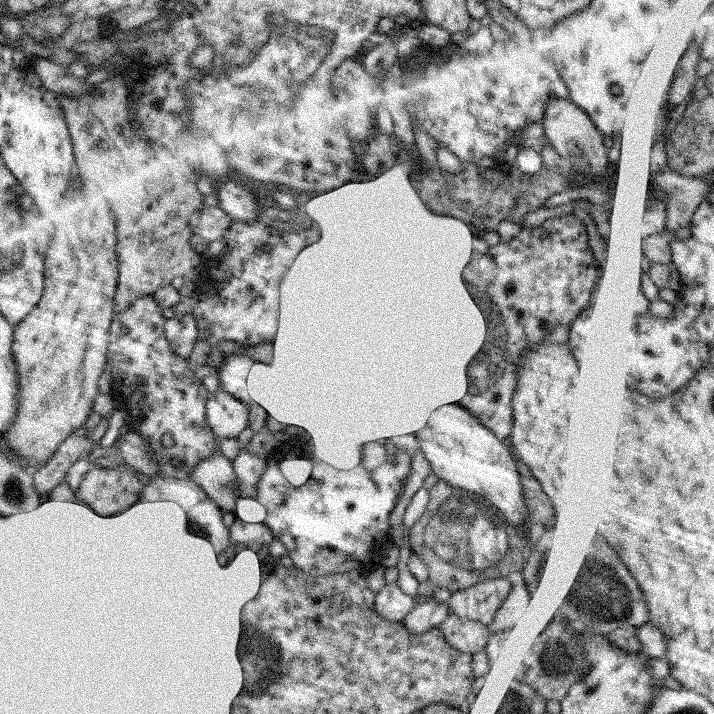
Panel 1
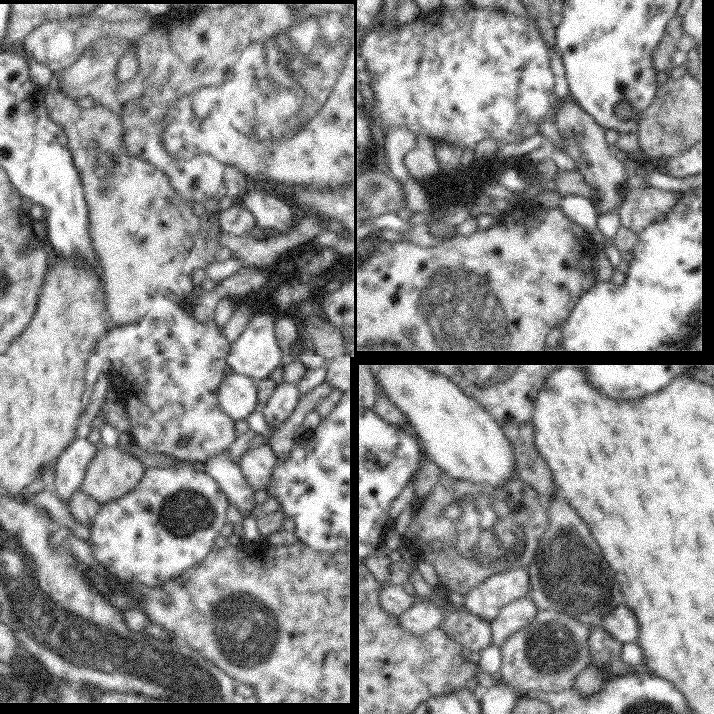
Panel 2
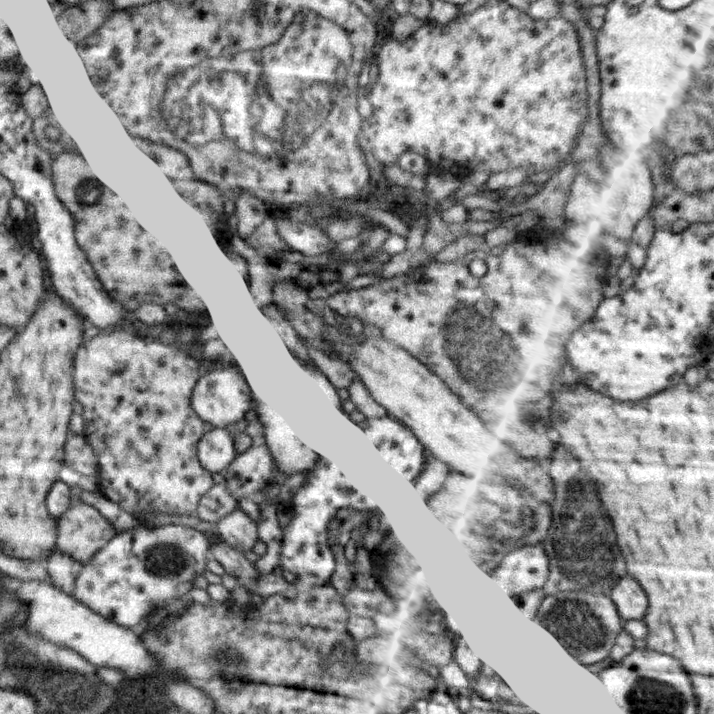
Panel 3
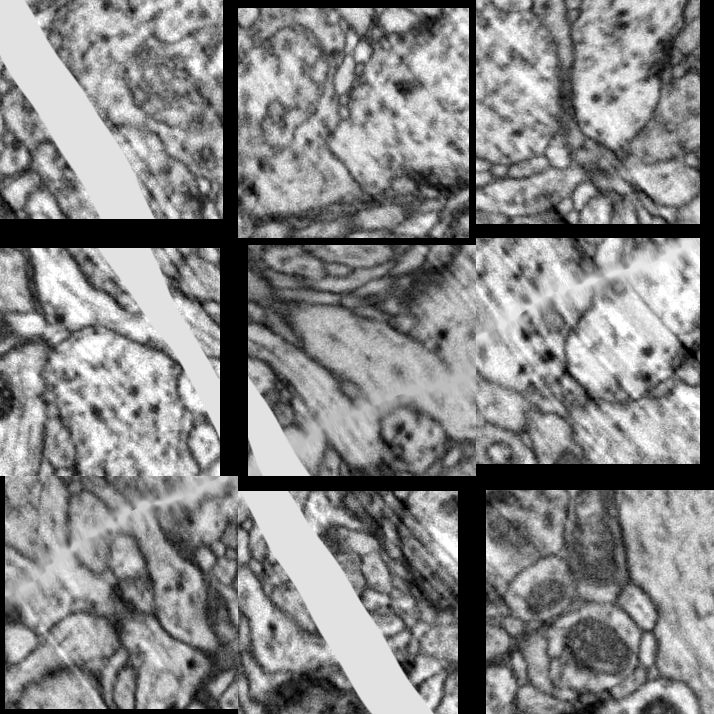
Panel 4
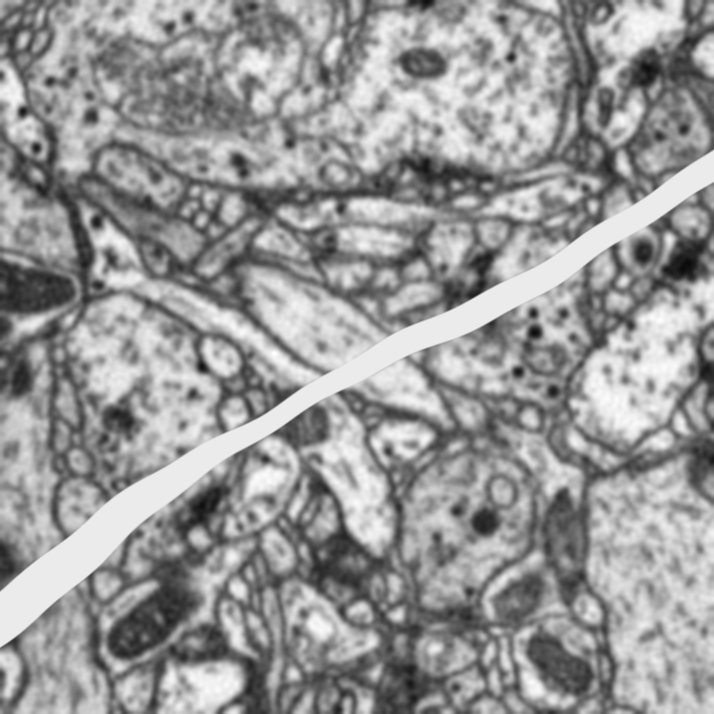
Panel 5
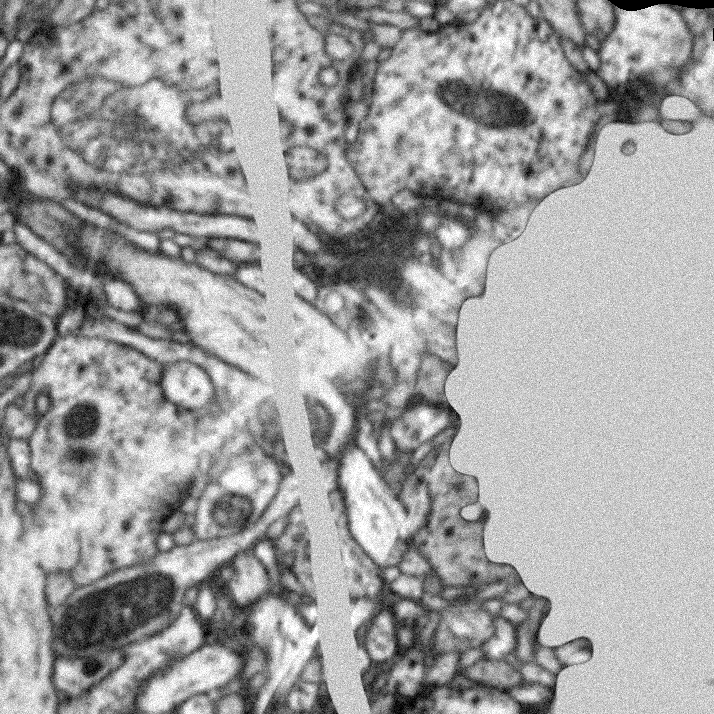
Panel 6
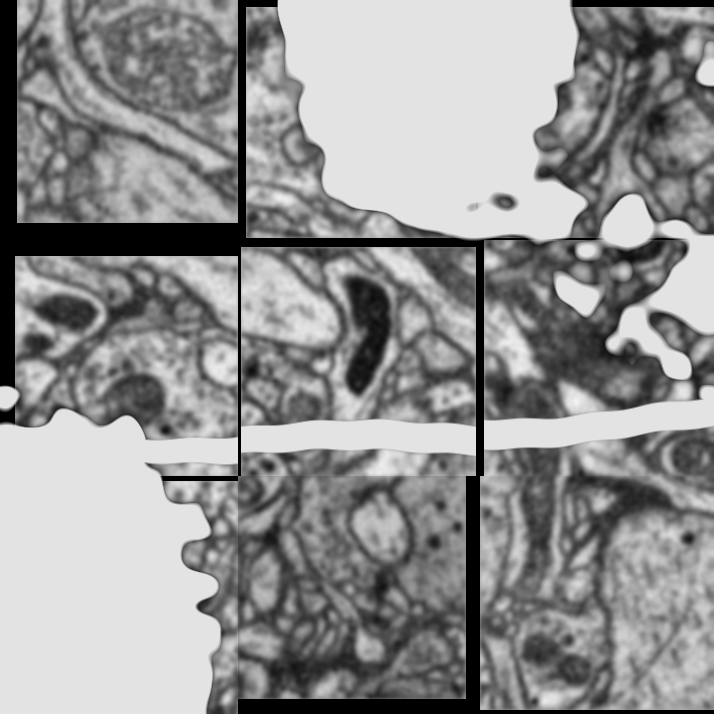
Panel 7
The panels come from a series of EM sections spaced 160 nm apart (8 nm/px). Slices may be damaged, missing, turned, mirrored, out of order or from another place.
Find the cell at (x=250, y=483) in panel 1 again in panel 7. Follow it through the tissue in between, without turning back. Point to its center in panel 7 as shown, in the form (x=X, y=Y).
(x=264, y=577)

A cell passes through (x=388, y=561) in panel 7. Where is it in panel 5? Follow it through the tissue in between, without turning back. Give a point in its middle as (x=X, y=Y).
(x=331, y=437)

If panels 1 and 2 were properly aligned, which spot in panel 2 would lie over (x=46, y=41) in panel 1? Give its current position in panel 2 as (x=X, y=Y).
(x=54, y=60)

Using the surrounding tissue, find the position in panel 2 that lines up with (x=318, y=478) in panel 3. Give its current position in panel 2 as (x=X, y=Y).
(x=341, y=426)

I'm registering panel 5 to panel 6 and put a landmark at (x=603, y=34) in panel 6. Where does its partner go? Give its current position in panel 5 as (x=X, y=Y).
(x=602, y=3)

